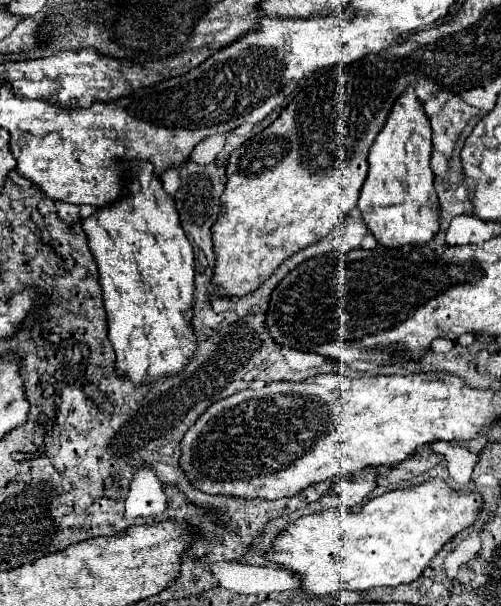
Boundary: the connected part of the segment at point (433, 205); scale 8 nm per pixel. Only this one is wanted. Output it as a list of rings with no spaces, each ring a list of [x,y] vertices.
[[[406,90],[394,104],[384,128],[380,130],[374,144],[370,146],[370,154],[368,154],[370,170],[358,198],[358,210],[362,212],[364,224],[380,246],[386,248],[404,248],[416,244],[424,246],[438,234],[440,202],[434,190],[434,174],[430,170],[430,158],[432,158],[432,132],[430,132],[428,116],[424,114],[420,102],[416,102],[416,94],[412,94],[412,90]]]

